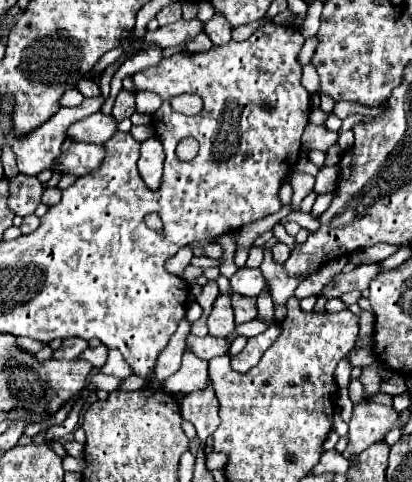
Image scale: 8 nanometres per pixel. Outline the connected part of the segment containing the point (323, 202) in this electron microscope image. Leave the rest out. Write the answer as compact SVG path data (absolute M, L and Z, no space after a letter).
M329 192L329 194L321 194L321 196L315 200L311 214L313 214L313 216L321 216L321 212L323 212L325 208L329 208L329 204L331 204L331 200L333 200L333 198L335 198L335 192Z

